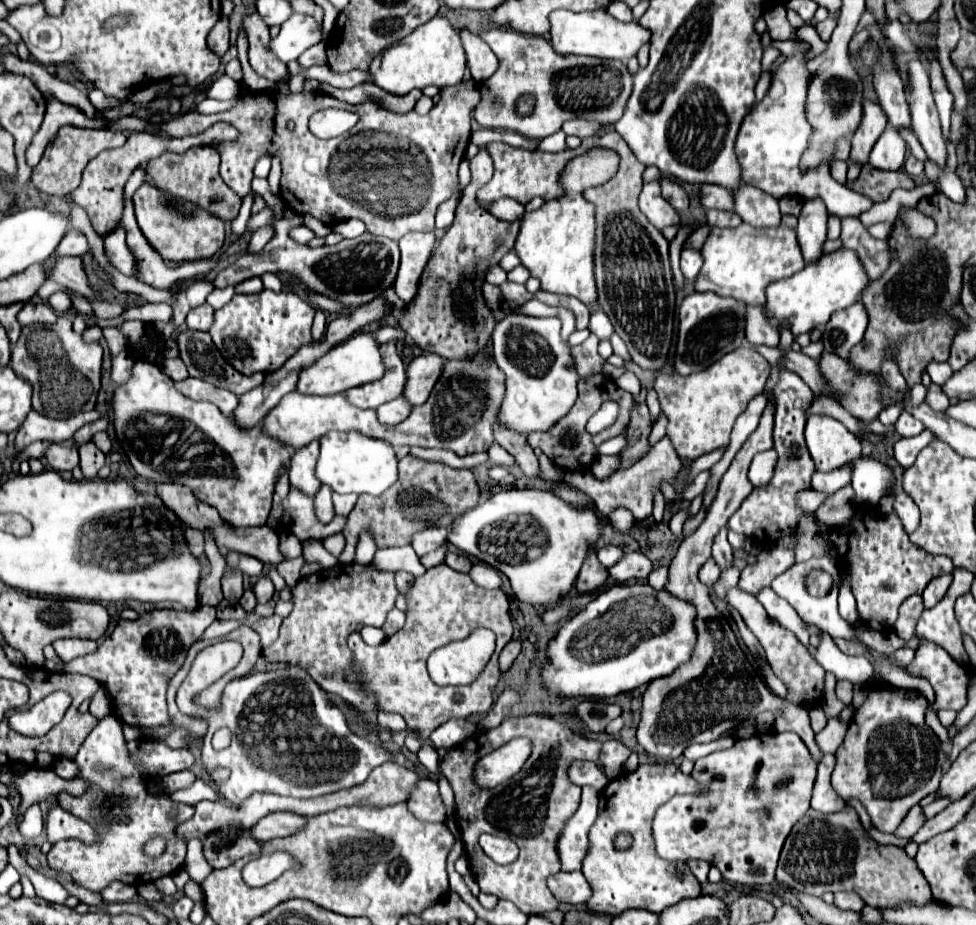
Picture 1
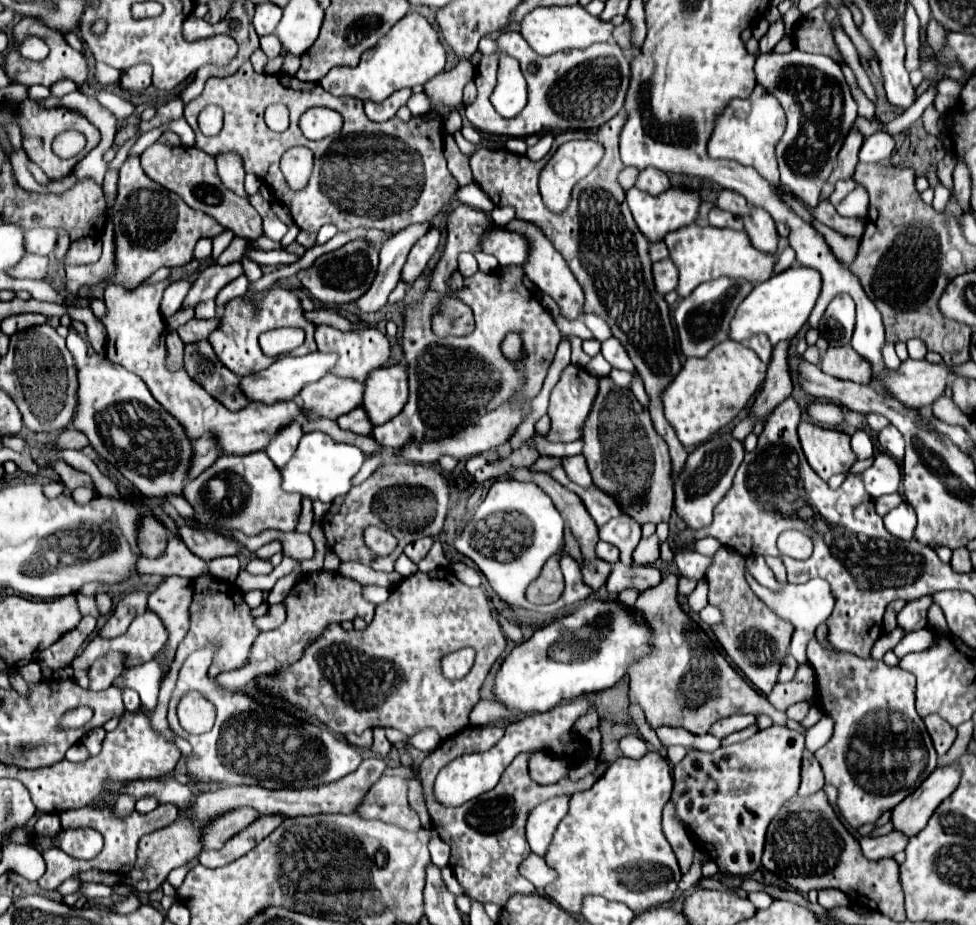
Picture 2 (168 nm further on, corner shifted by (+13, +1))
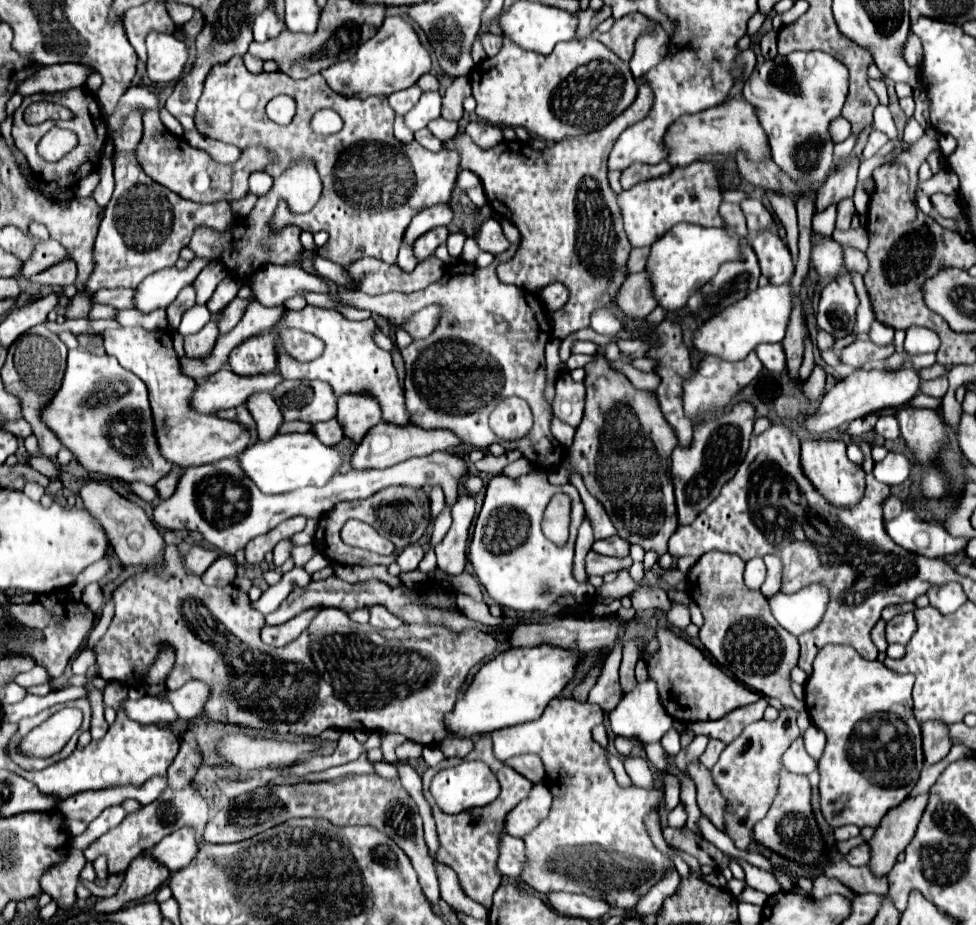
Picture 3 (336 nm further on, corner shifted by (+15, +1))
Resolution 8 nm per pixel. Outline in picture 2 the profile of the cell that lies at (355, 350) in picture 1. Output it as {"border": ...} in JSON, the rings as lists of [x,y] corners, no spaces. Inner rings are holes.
{"border":[[[312,352],[306,356],[282,356],[278,358],[270,368],[252,374],[252,376],[244,376],[240,382],[242,392],[246,394],[246,398],[250,400],[260,400],[266,404],[272,404],[276,400],[292,400],[298,396],[298,392],[312,382],[322,380],[322,376],[330,374],[330,370],[334,368],[334,364],[338,362],[338,356],[334,354],[324,354],[324,352]]]}

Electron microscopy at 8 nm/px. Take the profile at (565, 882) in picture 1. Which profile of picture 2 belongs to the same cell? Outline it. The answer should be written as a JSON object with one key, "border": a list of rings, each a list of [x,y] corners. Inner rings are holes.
{"border":[[[530,854],[522,864],[520,864],[520,874],[530,880],[538,892],[542,892],[548,884],[552,884],[556,880],[556,874],[554,874],[554,868],[550,868],[546,864],[544,858],[536,856],[536,854]]]}

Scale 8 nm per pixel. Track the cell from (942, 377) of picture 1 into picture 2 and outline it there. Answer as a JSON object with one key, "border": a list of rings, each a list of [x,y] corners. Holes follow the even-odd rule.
{"border":[[[910,340],[910,342],[908,342],[908,354],[910,354],[910,358],[914,358],[914,360],[924,360],[924,356],[926,356],[926,346],[924,346],[924,342],[920,342],[920,340]]]}

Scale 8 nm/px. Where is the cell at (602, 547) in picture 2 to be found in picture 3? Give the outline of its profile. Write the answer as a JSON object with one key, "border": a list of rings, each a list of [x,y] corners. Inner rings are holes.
{"border":[[[610,536],[604,540],[596,540],[592,550],[602,554],[602,556],[628,556],[630,544],[626,540],[622,540],[620,536]]]}

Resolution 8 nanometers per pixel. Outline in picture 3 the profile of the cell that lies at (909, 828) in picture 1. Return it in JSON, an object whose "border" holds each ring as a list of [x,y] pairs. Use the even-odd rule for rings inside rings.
{"border":[[[846,825],[836,828],[834,836],[837,841],[844,841],[856,837],[860,834],[860,828],[855,825]]]}

